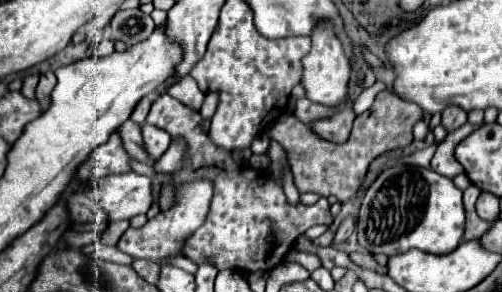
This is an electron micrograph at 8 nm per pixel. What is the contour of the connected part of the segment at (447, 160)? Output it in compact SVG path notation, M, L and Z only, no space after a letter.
M466 124L464 128L458 128L458 132L450 132L444 142L438 144L438 150L432 158L432 170L436 170L438 174L444 174L448 178L454 178L456 174L462 174L464 168L462 164L454 158L454 148L456 144L466 138L470 132L474 132L478 126L472 126L472 124Z

